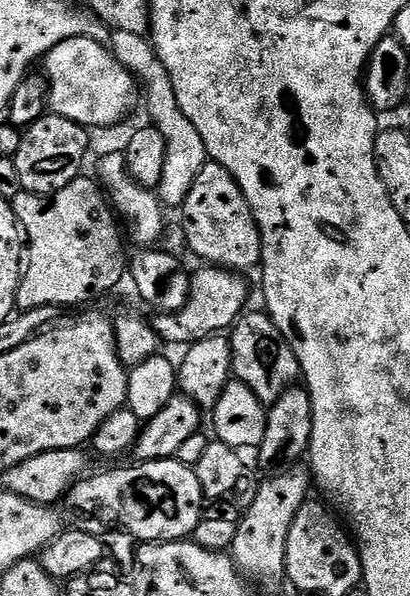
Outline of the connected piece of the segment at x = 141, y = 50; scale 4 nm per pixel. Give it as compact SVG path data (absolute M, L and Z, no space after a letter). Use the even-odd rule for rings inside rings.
M113 30L110 34L108 48L119 63L146 88L146 105L150 108L150 117L153 128L164 135L166 150L164 151L164 175L160 175L160 183L156 190L156 196L163 206L180 207L188 199L188 191L196 183L196 175L202 173L202 169L208 163L208 154L204 147L204 139L200 139L200 131L192 127L192 119L180 111L180 103L176 103L176 91L172 87L172 79L160 63L153 44L145 36L132 34L129 31Z

